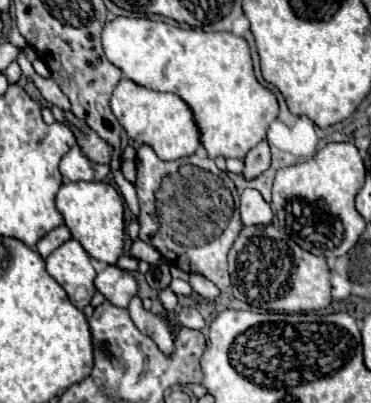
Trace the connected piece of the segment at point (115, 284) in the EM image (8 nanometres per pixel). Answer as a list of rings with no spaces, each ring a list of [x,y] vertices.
[[[106,266],[96,274],[94,280],[96,292],[100,292],[110,304],[126,308],[130,298],[138,292],[138,282],[130,272],[120,270],[118,266]]]

